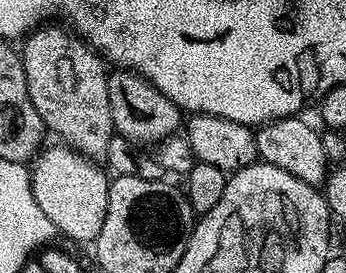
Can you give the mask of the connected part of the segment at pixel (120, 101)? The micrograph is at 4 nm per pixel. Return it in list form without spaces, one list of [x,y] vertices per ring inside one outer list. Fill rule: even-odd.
[[[117,68],[108,74],[108,90],[110,91],[112,128],[119,136],[125,137],[132,144],[156,147],[167,137],[175,137],[181,132],[182,111],[180,108],[166,95],[162,95],[162,91],[158,91],[158,87],[154,87],[154,83],[147,81],[142,74],[133,73],[131,69]]]

